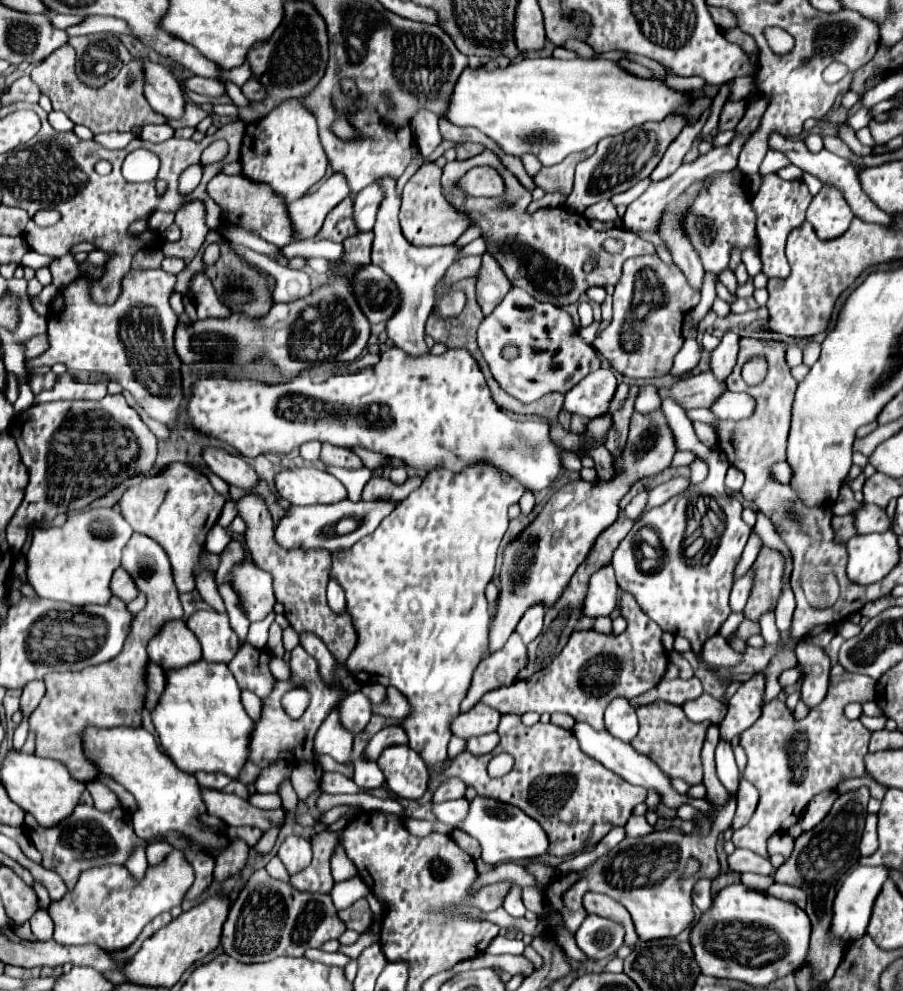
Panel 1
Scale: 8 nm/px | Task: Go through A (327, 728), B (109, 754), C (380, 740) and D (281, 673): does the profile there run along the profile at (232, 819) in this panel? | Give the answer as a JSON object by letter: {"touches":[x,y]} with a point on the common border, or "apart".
{"A":"apart","B":{"touches":[202,799]},"C":"apart","D":"apart"}

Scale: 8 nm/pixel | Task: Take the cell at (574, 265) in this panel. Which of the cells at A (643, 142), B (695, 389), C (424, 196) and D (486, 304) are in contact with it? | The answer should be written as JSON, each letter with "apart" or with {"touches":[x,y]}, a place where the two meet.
{"A":{"touches":[572,211]},"B":"apart","C":{"touches":[457,208]},"D":{"touches":[500,267]}}

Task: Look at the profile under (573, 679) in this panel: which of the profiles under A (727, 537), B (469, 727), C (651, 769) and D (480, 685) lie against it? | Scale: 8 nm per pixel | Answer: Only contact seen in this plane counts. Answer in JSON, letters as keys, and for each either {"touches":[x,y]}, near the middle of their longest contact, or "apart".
{"A":{"touches":[642,609]},"B":{"touches":[492,707]},"C":{"touches":[590,725]},"D":{"touches":[495,689]}}

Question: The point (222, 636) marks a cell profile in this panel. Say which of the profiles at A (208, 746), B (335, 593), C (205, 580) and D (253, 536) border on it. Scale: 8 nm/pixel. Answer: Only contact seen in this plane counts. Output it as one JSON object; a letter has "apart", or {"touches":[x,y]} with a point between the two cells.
{"A":{"touches":[213,662]},"B":"apart","C":{"touches":[218,611]},"D":"apart"}

